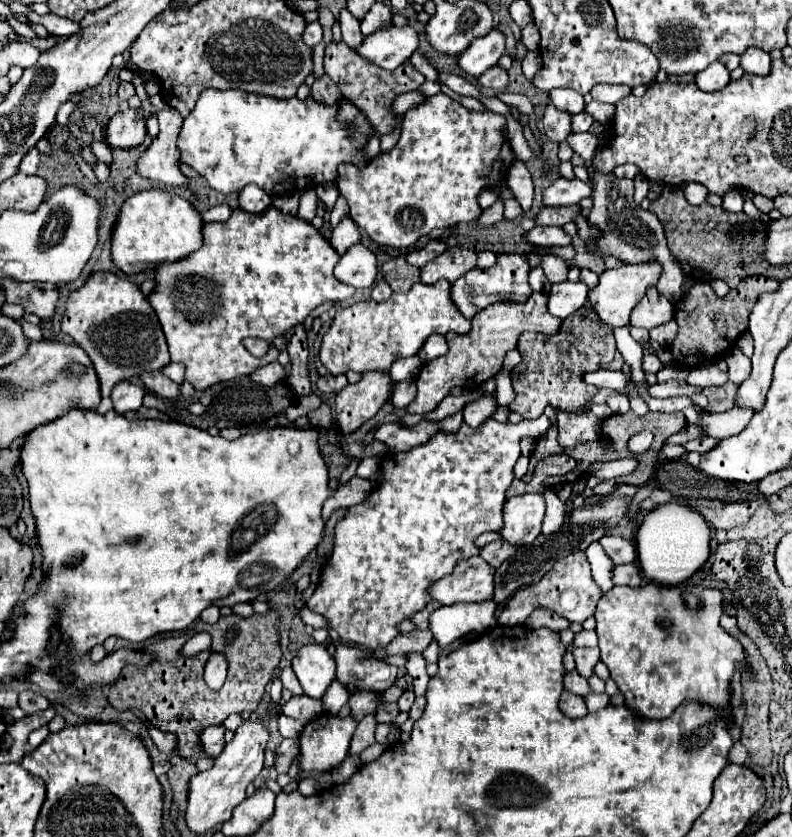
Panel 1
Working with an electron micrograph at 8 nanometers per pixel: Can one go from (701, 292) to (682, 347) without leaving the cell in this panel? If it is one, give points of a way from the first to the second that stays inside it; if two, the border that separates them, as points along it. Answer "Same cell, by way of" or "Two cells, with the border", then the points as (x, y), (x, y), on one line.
Same cell, by way of (697, 311)

